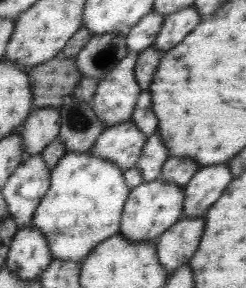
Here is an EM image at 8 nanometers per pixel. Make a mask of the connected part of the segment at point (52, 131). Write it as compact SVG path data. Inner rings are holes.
M54 107L33 109L21 128L24 158L40 156L50 141L59 137L61 117Z

